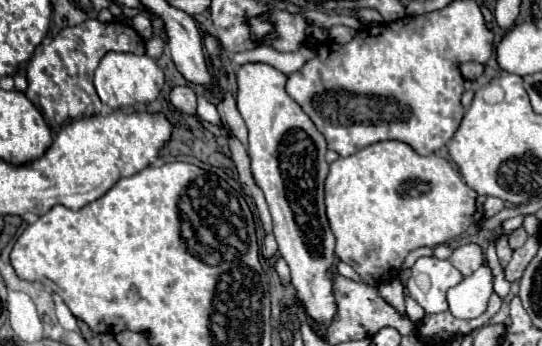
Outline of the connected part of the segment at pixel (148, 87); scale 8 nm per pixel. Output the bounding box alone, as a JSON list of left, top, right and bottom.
[94,52,164,110]

